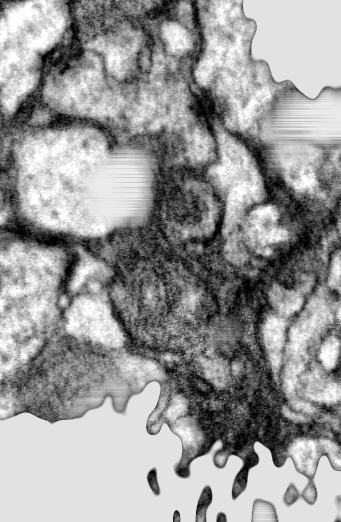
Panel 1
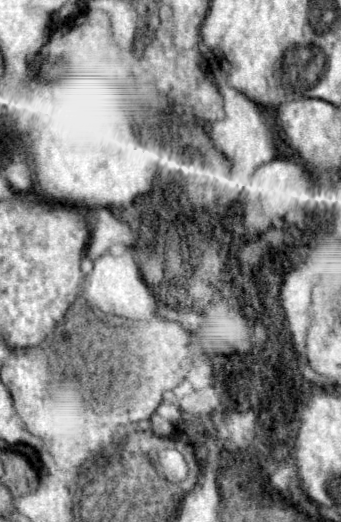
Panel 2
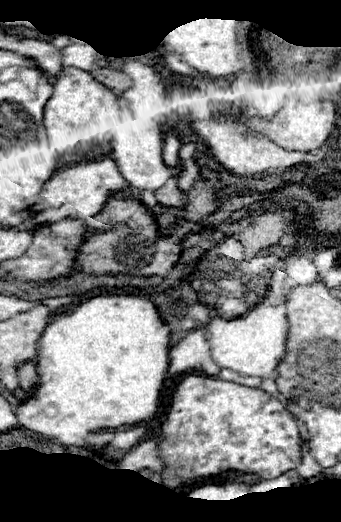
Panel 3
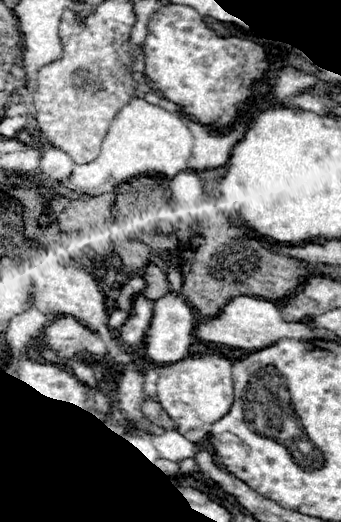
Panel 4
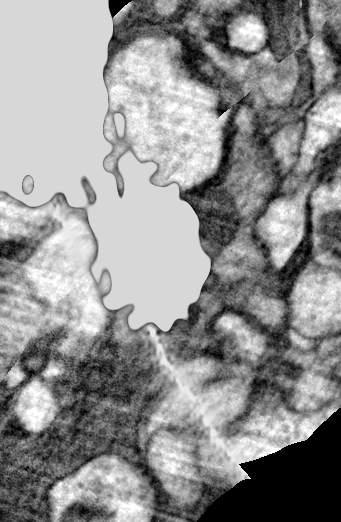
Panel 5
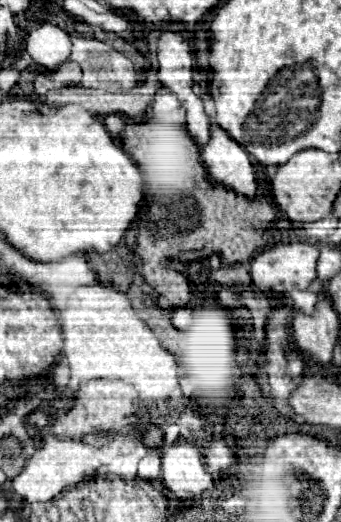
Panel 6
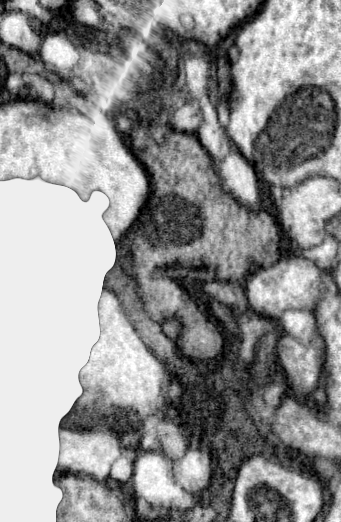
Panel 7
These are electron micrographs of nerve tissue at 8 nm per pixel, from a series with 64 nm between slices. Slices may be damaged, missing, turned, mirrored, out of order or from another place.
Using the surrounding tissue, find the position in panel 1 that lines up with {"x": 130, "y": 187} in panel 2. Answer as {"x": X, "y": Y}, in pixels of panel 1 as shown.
{"x": 107, "y": 225}

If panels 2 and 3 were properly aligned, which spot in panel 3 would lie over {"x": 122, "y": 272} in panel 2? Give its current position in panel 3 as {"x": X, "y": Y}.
{"x": 232, "y": 338}

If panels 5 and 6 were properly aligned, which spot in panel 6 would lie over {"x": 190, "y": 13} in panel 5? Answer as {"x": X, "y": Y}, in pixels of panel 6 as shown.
{"x": 0, "y": 76}

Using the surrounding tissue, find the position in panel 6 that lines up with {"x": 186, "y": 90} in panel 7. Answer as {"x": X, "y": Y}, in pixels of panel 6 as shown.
{"x": 169, "y": 83}

